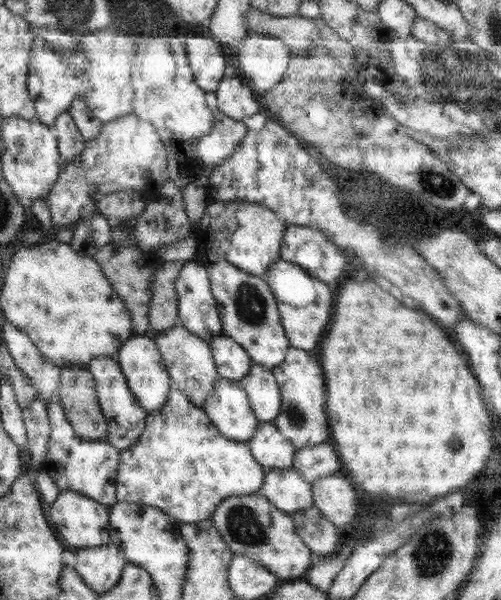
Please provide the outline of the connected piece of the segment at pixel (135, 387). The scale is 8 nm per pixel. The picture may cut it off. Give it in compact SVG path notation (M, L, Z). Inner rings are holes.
M150 334L130 336L117 351L115 358L126 378L128 389L134 394L140 407L148 414L154 414L163 408L170 390L173 389L173 379L170 377L156 342Z

